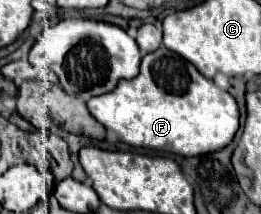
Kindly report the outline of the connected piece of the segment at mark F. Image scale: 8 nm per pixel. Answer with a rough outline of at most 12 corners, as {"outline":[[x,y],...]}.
{"outline":[[164,46],[88,110],[130,146],[228,146],[236,100]]}

